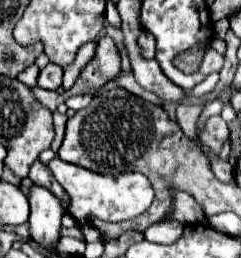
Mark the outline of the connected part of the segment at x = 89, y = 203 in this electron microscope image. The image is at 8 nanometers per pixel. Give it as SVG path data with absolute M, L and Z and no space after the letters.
M59 157L49 163L49 169L69 195L71 201L67 211L77 221L87 221L91 215L113 223L130 220L146 211L153 201L153 187L143 173L121 173L117 177L97 175L93 171L85 171L83 167L65 163Z

